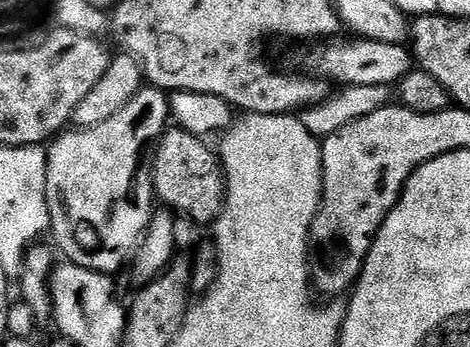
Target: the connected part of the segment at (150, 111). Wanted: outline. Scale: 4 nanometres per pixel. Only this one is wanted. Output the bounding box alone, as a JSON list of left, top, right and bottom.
[46,87,171,275]

